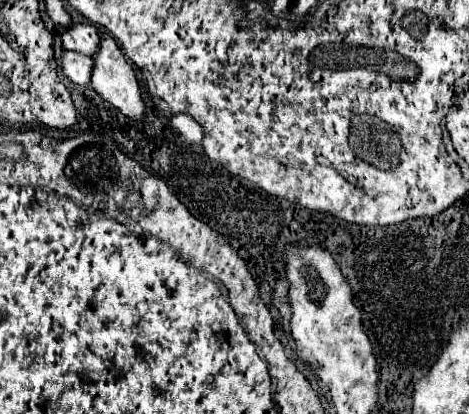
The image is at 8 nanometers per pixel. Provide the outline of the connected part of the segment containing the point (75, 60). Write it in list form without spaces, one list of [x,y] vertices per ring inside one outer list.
[[[64,51],[62,71],[72,83],[88,87],[90,77],[92,77],[92,65],[94,65],[94,61],[90,61],[90,57],[82,57],[82,53]]]

